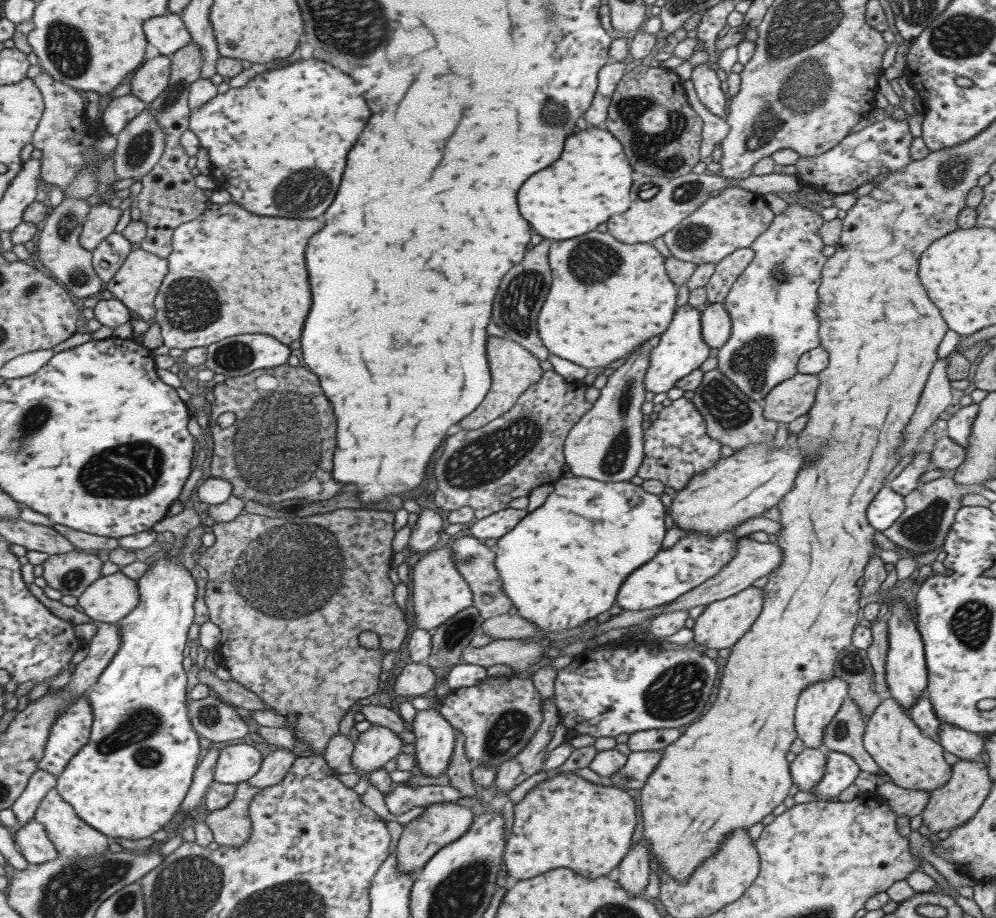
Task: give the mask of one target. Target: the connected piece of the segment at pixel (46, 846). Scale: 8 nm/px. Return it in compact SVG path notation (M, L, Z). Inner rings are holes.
M31 820L13 836L16 849L28 864L41 864L58 858L57 851L46 835L44 826Z

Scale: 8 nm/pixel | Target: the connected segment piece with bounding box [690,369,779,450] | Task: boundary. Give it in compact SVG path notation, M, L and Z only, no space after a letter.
M717 369L703 373L701 382L693 392L690 401L704 420L706 435L720 445L729 446L735 450L758 442L770 444L779 424L774 420L763 418L761 403L743 394Z

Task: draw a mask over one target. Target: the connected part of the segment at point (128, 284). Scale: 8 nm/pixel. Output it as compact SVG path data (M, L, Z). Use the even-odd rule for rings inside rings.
M135 249L127 254L115 274L105 283L105 290L113 296L113 299L124 304L139 319L143 319L150 324L147 332L144 332L141 342L145 348L150 350L158 350L162 346L160 330L158 324L154 322L155 309L153 300L167 271L166 259L159 258L150 252L145 252L143 249Z

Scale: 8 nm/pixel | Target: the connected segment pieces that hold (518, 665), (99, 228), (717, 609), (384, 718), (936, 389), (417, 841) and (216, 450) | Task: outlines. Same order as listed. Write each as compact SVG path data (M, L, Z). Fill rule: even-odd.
M497 639L477 648L468 644L461 650L461 658L468 664L484 668L504 664L512 672L524 672L528 666L539 662L543 654L539 644L527 644L517 639Z
M109 202L91 206L78 236L81 248L91 252L108 234L113 232L121 212L119 207L109 207Z
M749 587L736 592L735 594L716 600L706 605L700 615L695 619L695 624L691 631L693 632L693 642L705 648L721 650L721 648L731 648L741 636L753 625L756 616L762 607L762 588Z
M382 705L354 706L354 709L363 714L364 719L370 724L378 724L388 728L391 732L398 734L405 744L405 748L410 749L413 743L413 732L407 728L407 724L391 709Z
M938 358L929 371L923 385L915 410L904 426L902 444L898 448L898 457L905 456L911 450L918 450L917 444L925 428L934 426L937 416L949 406L951 402L951 386L946 378L946 358Z
M450 802L427 805L423 812L403 825L394 855L396 872L415 874L438 850L467 832L474 813L471 809Z
M287 363L267 368L277 380L274 391L265 391L255 385L253 372L243 376L226 378L209 389L214 400L207 407L210 411L208 426L213 442L209 476L220 478L232 485L230 495L245 501L257 501L261 505L279 503L288 499L307 502L325 501L343 491L343 484L337 484L331 478L331 456L335 450L335 416L327 406L323 392L319 390L317 376L309 369L289 366ZM223 412L233 412L234 423L226 428L215 424L215 419Z

